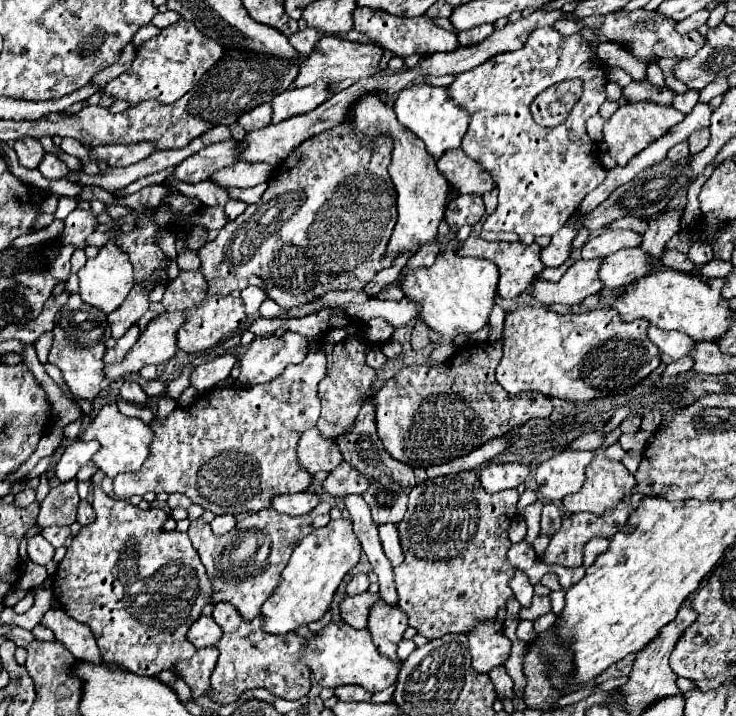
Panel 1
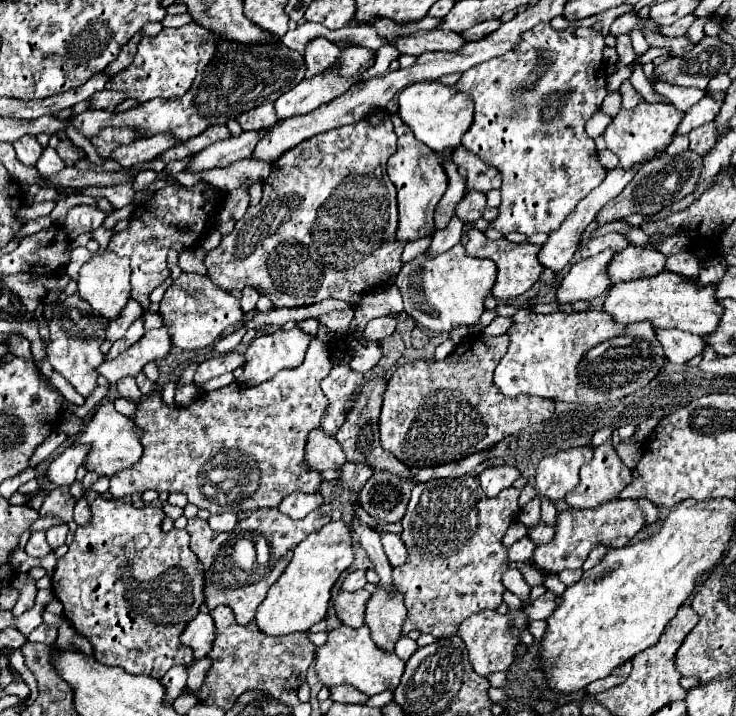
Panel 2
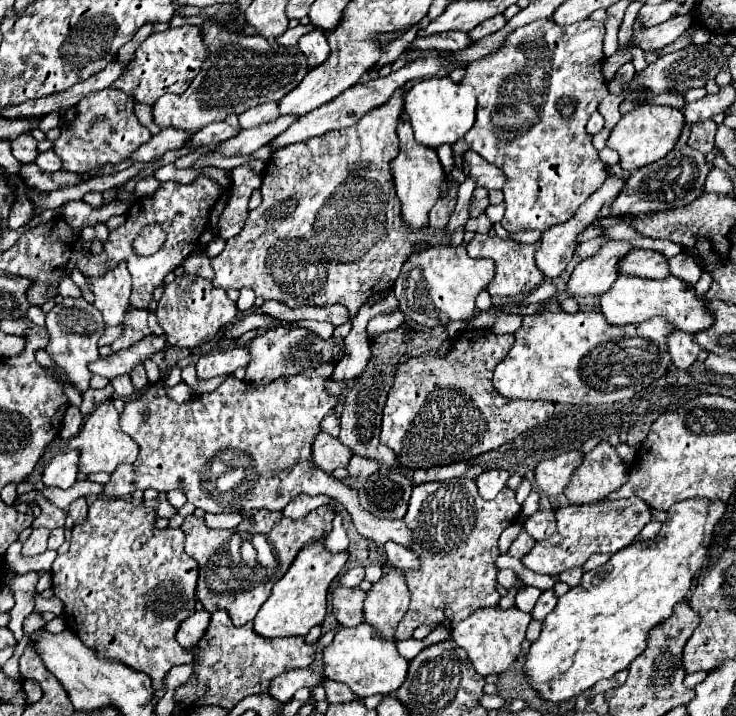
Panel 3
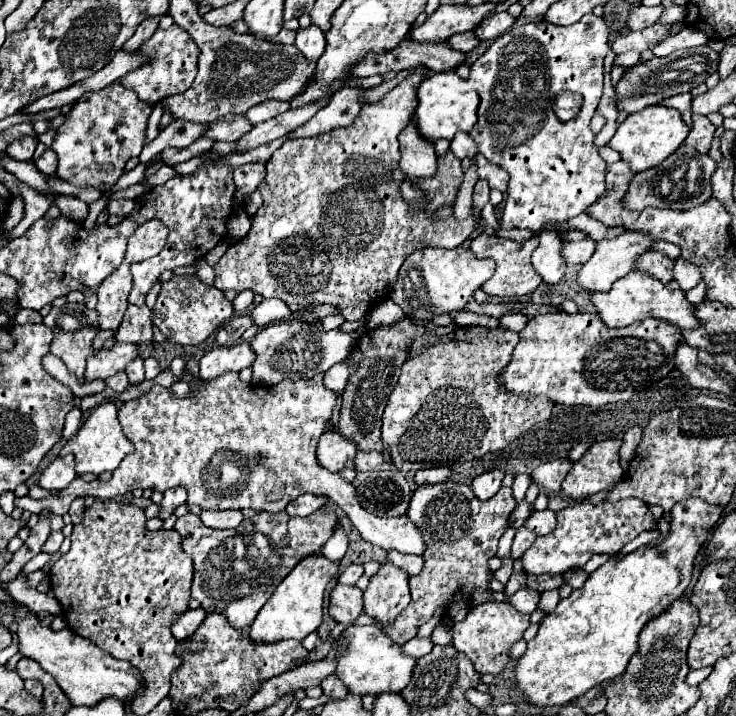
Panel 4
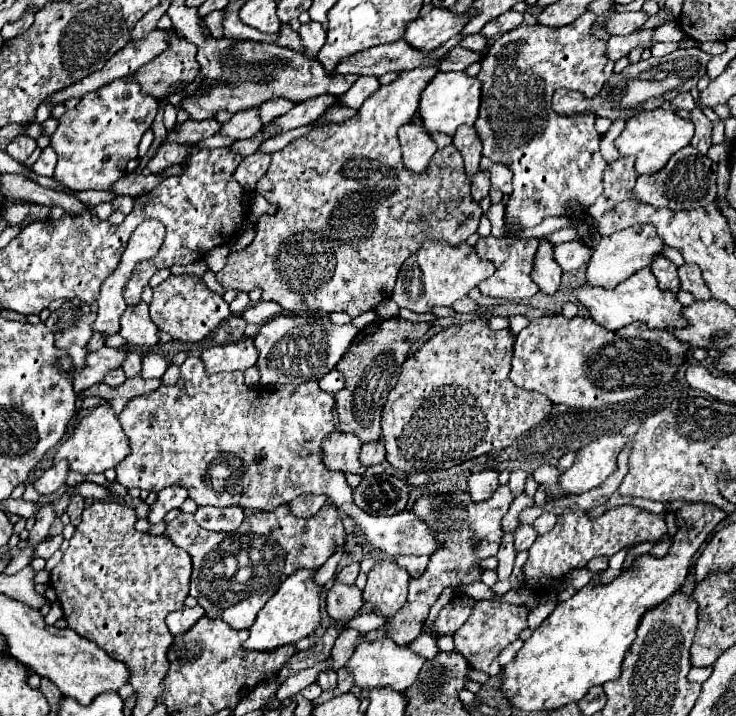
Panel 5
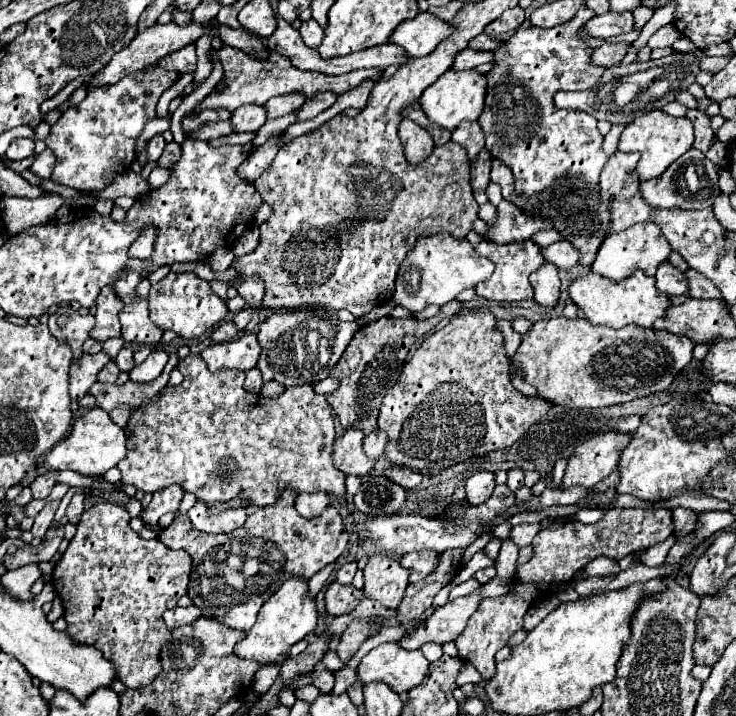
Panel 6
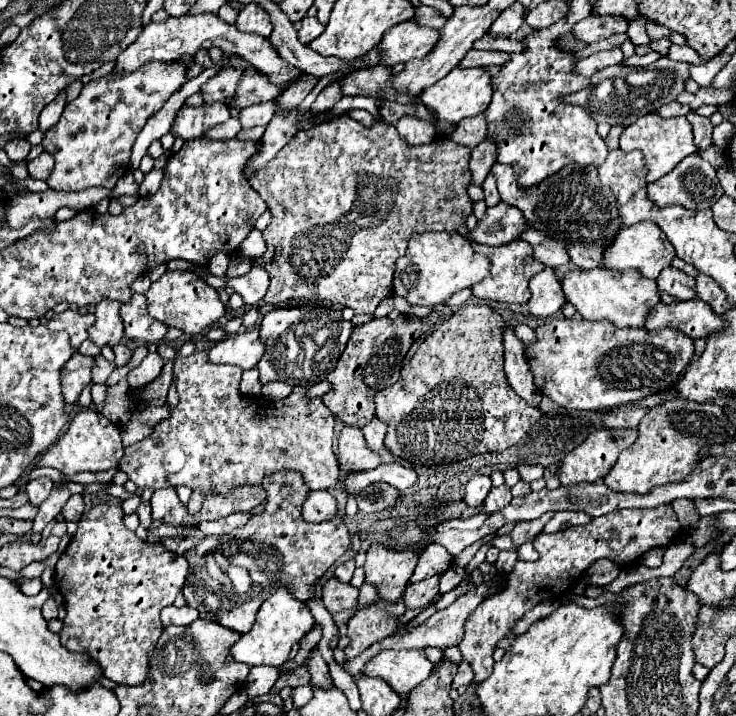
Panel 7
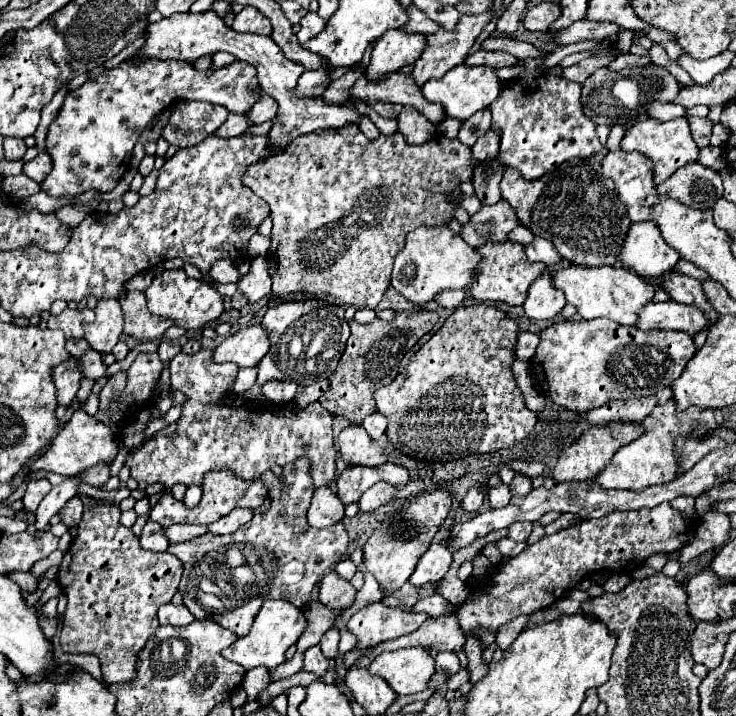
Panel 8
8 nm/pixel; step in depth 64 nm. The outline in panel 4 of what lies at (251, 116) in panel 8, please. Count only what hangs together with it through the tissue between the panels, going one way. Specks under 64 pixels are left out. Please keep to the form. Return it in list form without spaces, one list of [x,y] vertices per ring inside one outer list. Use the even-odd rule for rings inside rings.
[[[236,116],[232,122],[218,120],[218,122],[210,124],[210,128],[204,132],[204,138],[222,140],[222,142],[234,142],[234,140],[238,140],[238,136],[246,134],[250,128],[252,128],[252,124],[246,124],[244,116]]]

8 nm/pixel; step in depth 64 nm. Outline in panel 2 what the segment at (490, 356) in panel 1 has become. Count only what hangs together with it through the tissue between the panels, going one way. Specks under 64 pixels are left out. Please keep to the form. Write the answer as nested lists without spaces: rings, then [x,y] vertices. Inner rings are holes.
[[[470,334],[456,346],[454,354],[442,362],[416,360],[400,366],[390,376],[386,392],[382,394],[382,448],[392,452],[410,468],[438,466],[462,460],[462,456],[470,456],[498,444],[504,436],[548,420],[554,412],[552,400],[540,396],[510,398],[496,388],[492,372],[498,366],[498,360],[506,354],[506,348],[506,334],[496,338],[478,338],[476,334]]]

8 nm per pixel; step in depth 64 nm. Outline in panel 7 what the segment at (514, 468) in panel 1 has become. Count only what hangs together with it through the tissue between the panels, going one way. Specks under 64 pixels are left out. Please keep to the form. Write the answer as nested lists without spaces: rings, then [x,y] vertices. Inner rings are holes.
[[[476,474],[476,476],[472,476],[472,478],[470,478],[470,482],[466,484],[464,500],[466,500],[466,504],[468,504],[468,506],[478,508],[478,506],[486,500],[486,496],[488,496],[488,492],[490,492],[490,490],[492,490],[492,480],[490,480],[490,476]]]

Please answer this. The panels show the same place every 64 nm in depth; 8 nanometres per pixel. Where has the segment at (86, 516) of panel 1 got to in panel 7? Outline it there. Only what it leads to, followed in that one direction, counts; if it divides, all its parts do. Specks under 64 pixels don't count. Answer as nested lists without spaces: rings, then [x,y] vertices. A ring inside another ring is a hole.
[[[72,494],[70,500],[66,502],[66,506],[62,508],[62,516],[66,522],[78,522],[80,516],[84,512],[84,500],[82,494]]]

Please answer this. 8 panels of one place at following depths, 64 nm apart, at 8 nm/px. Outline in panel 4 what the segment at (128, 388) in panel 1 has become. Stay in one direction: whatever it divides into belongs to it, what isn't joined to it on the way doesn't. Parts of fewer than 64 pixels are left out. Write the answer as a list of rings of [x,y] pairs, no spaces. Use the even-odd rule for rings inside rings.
[[[118,372],[118,376],[112,376],[110,380],[106,380],[106,384],[114,390],[114,392],[124,392],[128,388],[128,378],[126,378],[126,372]]]

